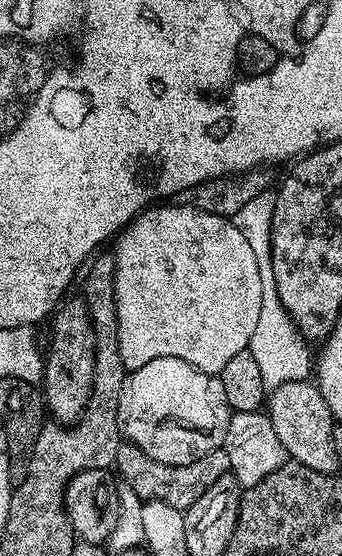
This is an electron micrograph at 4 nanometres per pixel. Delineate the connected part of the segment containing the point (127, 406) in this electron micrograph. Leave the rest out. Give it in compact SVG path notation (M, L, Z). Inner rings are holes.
M165 356L157 360L149 360L145 368L130 371L123 381L123 391L119 401L119 428L126 441L139 440L135 446L141 448L153 460L161 464L193 464L193 460L201 460L205 452L213 452L222 447L225 432L229 428L229 420L233 411L225 400L225 384L219 377L198 370L193 364L185 364L185 360L177 360L173 356ZM149 420L153 426L189 426L189 432L197 436L191 442L183 442L181 446L159 446L159 440L153 438L153 426L139 426L139 422ZM143 440L153 440L157 446L141 444Z

